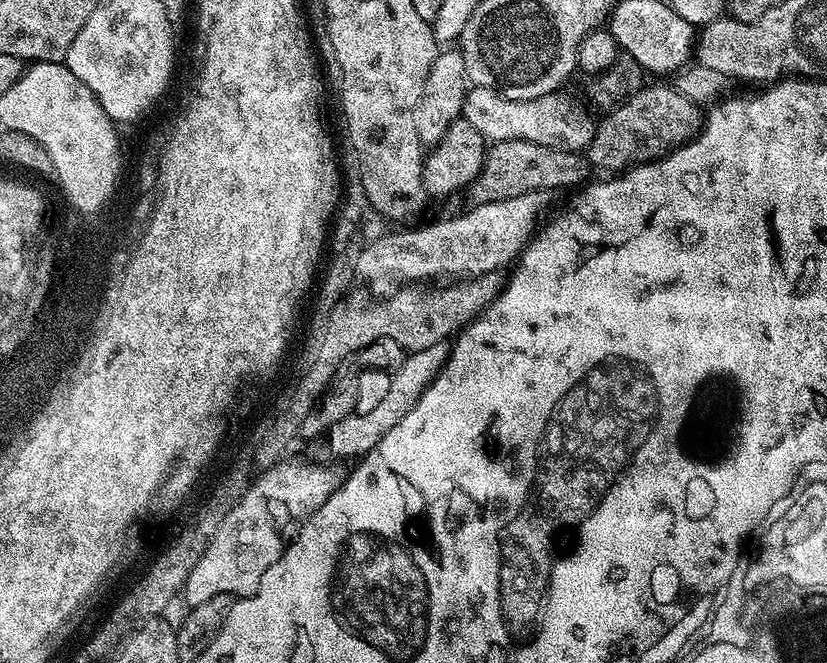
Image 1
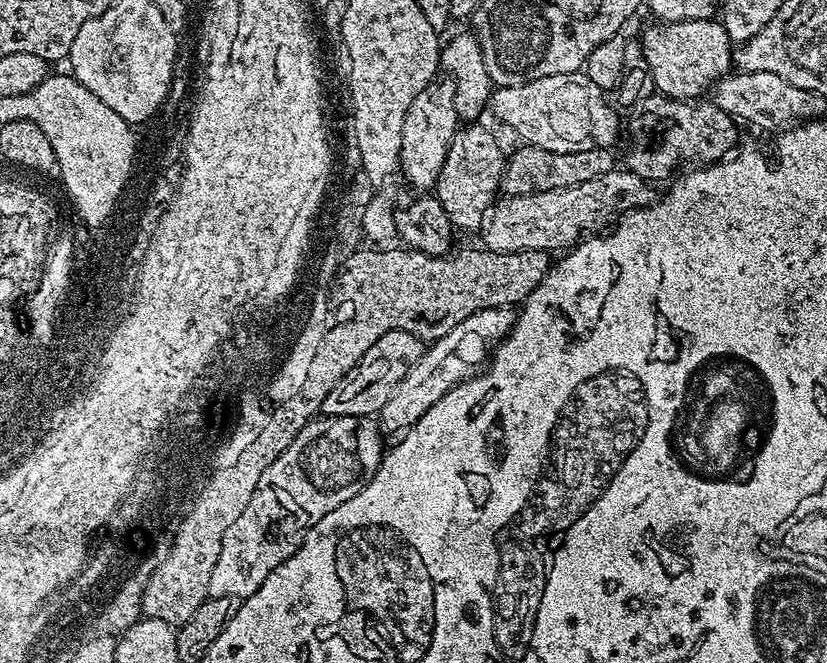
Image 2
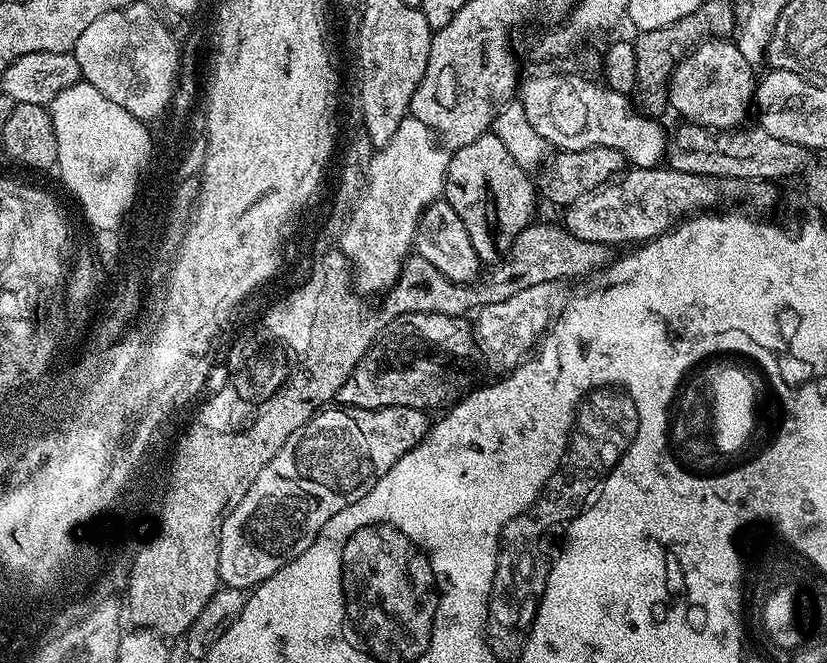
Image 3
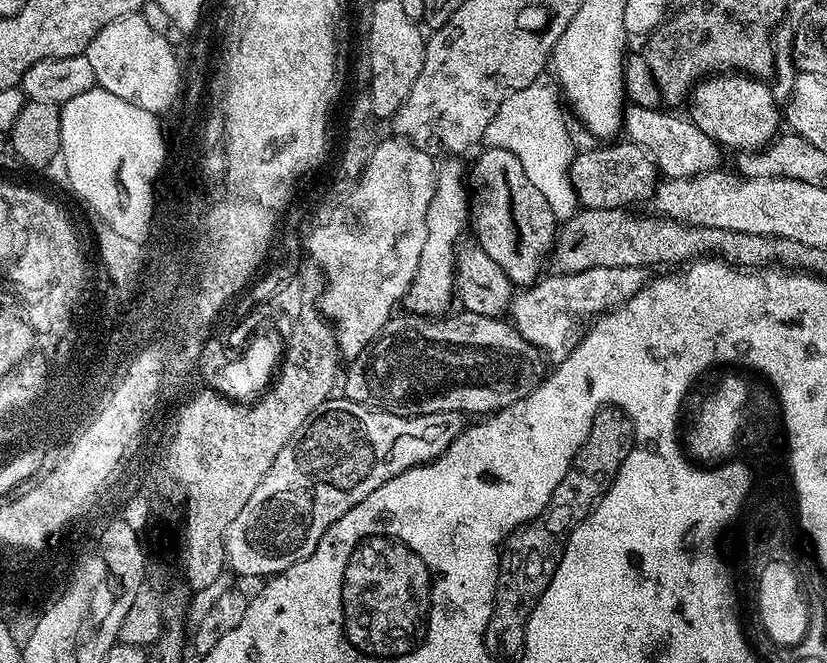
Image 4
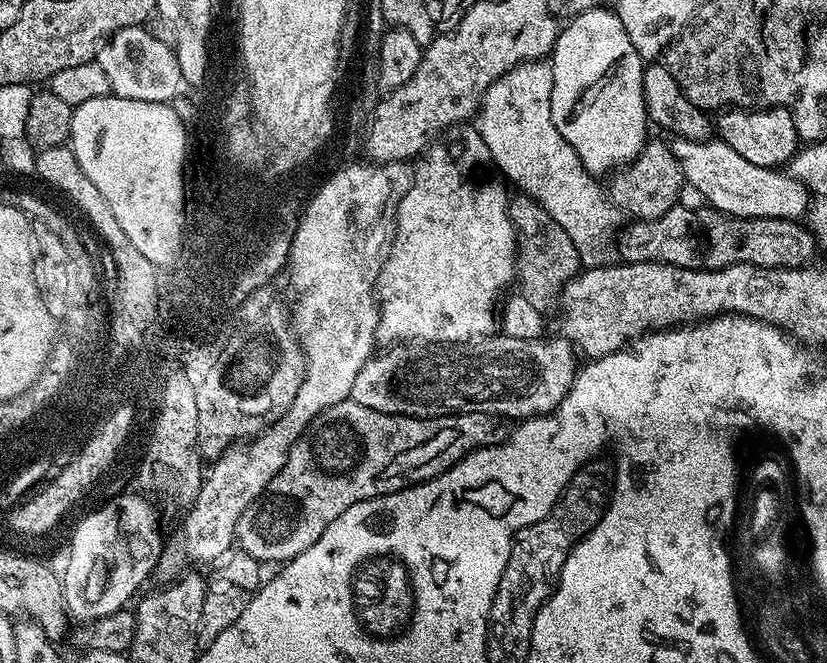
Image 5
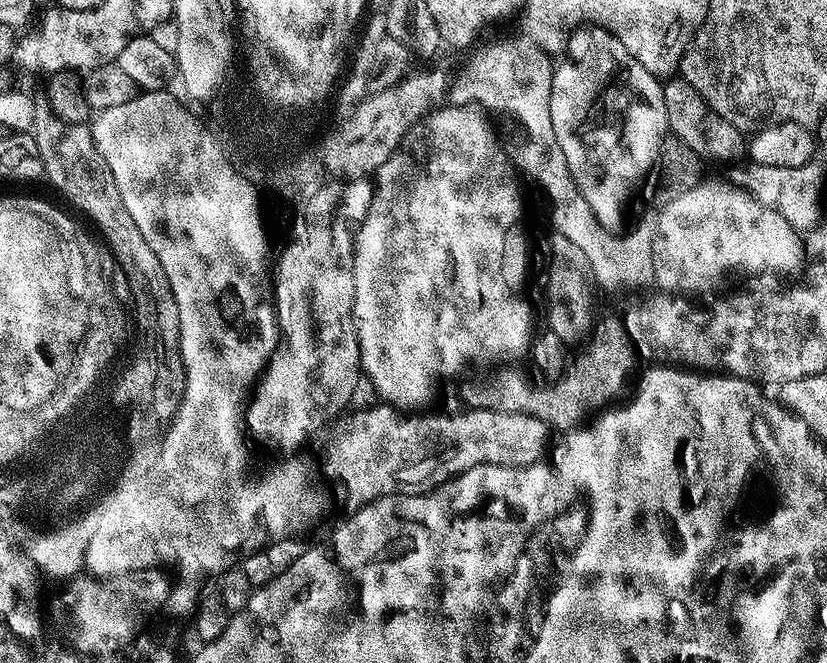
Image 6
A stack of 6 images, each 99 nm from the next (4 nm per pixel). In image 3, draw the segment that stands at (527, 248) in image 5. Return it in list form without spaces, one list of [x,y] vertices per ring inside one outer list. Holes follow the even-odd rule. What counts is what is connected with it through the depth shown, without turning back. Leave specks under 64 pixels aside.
[[[492,130],[474,138],[470,146],[455,149],[448,157],[443,199],[447,200],[450,206],[454,206],[458,218],[462,218],[466,231],[470,233],[470,242],[474,242],[474,250],[485,265],[497,263],[496,248],[511,249],[524,228],[533,223],[535,216],[532,215],[536,212],[538,188],[533,177],[531,180],[528,176],[531,175],[516,161],[514,154],[510,154],[510,150],[502,146],[502,138],[498,138]]]

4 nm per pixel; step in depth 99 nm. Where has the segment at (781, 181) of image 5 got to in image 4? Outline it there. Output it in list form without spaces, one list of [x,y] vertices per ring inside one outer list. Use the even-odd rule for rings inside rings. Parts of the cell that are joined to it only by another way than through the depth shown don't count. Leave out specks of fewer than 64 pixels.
[[[629,103],[624,109],[622,117],[622,132],[631,143],[636,144],[640,148],[646,149],[649,156],[656,161],[657,169],[665,177],[668,178],[686,178],[687,176],[697,176],[703,172],[713,171],[717,167],[716,164],[722,155],[720,145],[715,144],[710,138],[706,138],[706,134],[702,134],[702,130],[698,130],[698,126],[692,124],[691,119],[685,118],[683,115],[671,116],[668,112],[660,112],[659,107],[647,108],[646,106],[638,106]]]

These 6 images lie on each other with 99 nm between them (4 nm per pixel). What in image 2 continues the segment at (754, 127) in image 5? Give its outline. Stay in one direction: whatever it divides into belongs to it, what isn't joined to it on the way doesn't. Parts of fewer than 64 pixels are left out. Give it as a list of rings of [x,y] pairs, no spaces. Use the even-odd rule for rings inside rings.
[[[719,19],[710,20],[673,20],[671,22],[652,22],[642,35],[644,61],[648,64],[648,73],[652,76],[652,87],[661,96],[670,96],[675,100],[696,100],[703,97],[734,68],[734,41],[726,34]]]

